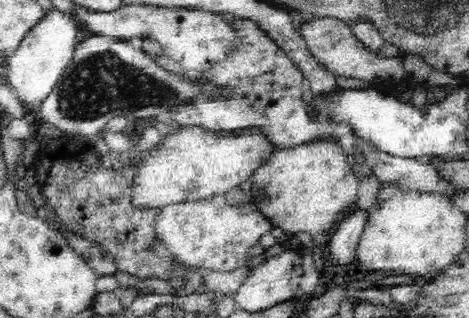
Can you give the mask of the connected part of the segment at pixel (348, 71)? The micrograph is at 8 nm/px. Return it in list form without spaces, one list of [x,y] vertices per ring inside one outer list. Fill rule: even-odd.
[[[316,17],[309,18],[303,22],[301,29],[297,31],[297,36],[303,40],[305,48],[316,61],[324,65],[330,73],[335,75],[345,76],[346,78],[355,78],[364,82],[408,82],[409,74],[406,72],[400,57],[384,57],[373,56],[365,50],[365,46],[354,36],[351,26],[340,19],[332,17]]]

